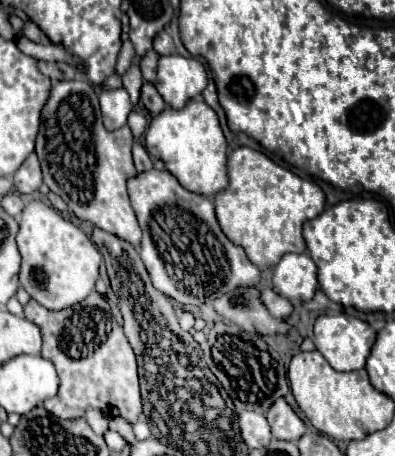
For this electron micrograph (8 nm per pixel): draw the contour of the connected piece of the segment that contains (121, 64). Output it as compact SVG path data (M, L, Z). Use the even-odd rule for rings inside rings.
M126 40L122 43L122 50L120 50L118 60L116 60L116 74L118 76L124 76L124 72L132 66L134 60L136 60L136 52L132 48L132 43Z

